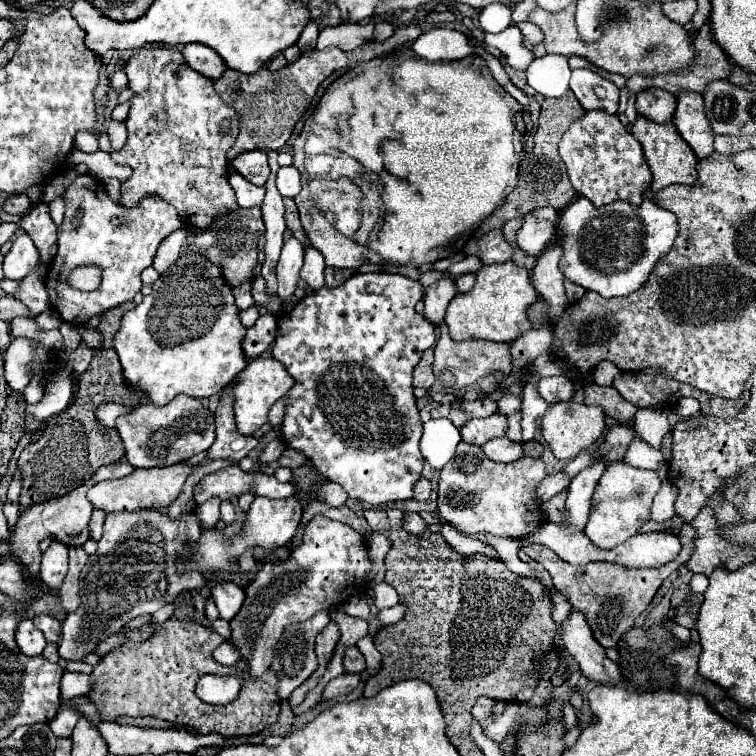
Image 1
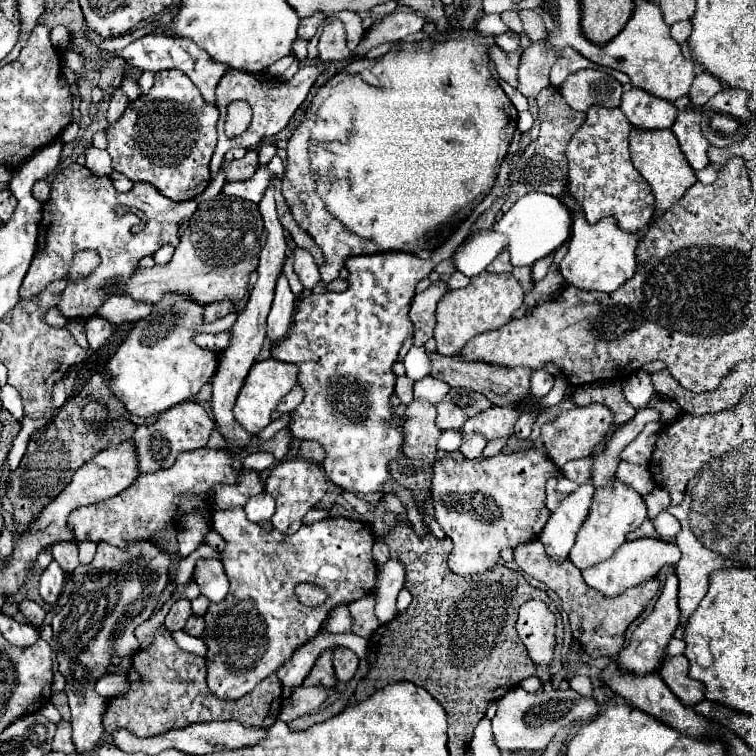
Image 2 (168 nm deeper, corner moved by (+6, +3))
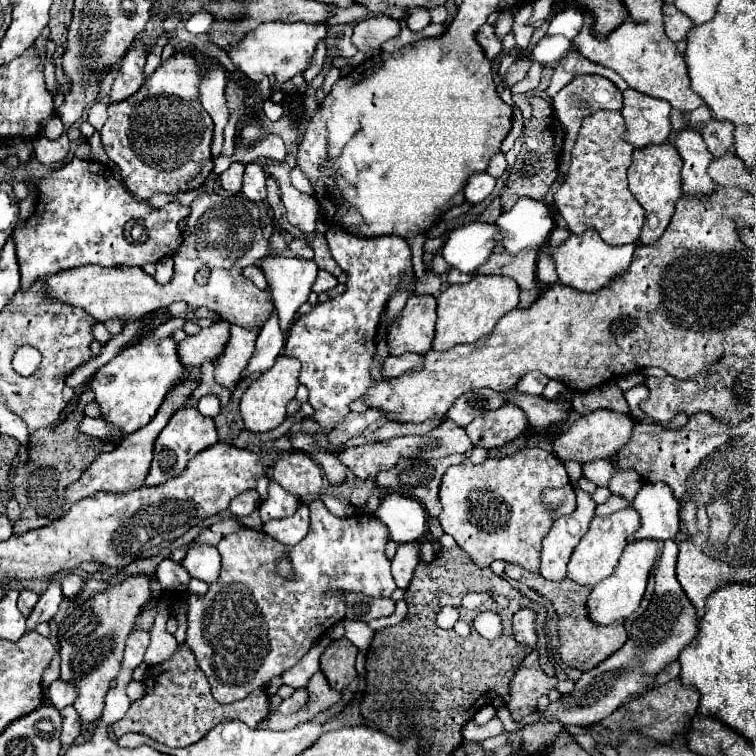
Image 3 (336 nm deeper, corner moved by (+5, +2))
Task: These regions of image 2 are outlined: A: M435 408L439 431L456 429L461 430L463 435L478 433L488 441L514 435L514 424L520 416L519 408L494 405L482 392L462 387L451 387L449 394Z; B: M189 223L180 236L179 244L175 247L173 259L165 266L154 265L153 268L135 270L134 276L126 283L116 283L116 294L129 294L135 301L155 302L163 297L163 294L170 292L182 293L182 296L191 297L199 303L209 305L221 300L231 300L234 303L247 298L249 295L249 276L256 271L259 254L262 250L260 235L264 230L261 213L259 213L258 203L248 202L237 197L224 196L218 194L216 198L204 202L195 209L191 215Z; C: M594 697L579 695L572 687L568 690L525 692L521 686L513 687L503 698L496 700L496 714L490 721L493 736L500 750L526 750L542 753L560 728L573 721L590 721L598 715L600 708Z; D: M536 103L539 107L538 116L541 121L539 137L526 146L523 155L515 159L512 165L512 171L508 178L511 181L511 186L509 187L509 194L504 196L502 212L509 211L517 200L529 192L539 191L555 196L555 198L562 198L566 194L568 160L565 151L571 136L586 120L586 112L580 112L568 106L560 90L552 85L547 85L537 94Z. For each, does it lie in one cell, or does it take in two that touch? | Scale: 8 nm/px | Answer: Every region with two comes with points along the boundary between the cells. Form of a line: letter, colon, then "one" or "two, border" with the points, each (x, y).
A: two, border (493, 405), (469, 417), (460, 429)
B: one
C: one
D: one

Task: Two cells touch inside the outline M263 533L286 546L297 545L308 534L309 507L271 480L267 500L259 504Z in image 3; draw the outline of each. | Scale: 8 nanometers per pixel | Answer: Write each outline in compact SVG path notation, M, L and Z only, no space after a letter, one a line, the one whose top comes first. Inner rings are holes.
M271 480L269 484L269 495L267 500L259 504L260 519L262 523L270 520L285 519L296 513L300 504L300 499L293 497L280 484Z
M300 502L296 513L280 520L263 523L263 533L271 535L276 541L286 546L297 545L308 534L310 525L309 507Z

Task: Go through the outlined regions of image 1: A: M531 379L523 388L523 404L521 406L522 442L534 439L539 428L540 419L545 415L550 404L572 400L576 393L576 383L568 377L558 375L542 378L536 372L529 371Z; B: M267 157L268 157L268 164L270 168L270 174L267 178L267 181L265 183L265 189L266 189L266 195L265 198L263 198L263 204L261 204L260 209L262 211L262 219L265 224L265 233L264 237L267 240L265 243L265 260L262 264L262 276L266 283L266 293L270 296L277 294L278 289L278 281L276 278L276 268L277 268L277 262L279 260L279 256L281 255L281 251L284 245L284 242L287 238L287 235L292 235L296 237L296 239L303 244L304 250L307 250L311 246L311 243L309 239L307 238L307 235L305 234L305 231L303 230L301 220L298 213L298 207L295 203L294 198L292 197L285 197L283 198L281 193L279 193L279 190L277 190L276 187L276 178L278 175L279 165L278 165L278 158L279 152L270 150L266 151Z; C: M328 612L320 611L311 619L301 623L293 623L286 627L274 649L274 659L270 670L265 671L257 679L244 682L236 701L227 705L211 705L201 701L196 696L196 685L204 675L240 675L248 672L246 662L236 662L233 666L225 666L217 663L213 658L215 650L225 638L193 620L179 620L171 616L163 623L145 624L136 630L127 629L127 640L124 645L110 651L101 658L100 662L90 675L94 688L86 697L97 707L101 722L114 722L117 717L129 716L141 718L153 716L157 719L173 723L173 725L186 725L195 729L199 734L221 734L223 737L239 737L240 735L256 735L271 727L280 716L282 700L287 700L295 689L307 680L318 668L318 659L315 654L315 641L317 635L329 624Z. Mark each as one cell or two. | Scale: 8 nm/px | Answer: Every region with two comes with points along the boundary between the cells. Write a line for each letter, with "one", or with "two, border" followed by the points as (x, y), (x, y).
A: two, border (541, 377), (536, 385), (536, 390), (550, 403)
B: two, border (283, 198), (284, 221), (289, 232)
C: two, border (270, 670), (276, 674), (277, 695), (281, 700)

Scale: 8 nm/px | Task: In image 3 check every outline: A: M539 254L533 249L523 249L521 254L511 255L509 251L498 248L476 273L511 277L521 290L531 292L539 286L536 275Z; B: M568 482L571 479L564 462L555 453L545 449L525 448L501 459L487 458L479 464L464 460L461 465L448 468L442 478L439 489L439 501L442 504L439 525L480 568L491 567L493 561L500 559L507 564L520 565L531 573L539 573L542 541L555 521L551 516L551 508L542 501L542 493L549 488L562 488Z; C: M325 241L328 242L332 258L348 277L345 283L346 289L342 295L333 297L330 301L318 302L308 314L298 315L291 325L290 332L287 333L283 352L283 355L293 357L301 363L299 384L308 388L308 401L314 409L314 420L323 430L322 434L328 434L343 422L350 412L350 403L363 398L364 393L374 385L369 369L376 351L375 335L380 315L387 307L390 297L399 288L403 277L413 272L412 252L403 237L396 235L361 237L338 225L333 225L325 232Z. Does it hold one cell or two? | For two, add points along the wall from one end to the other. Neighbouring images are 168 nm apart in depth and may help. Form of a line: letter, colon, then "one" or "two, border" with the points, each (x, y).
A: one
B: one
C: one

